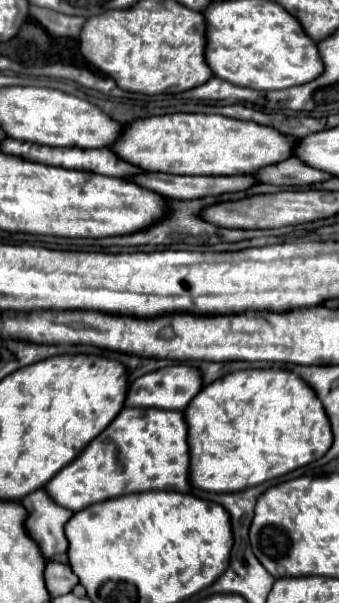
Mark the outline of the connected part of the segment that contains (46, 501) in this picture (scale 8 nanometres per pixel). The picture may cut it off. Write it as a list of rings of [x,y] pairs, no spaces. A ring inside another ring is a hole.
[[[45,488],[31,492],[23,498],[23,506],[29,512],[27,530],[39,544],[45,558],[63,554],[67,550],[67,538],[63,532],[65,522],[73,516],[71,510],[55,504]]]

